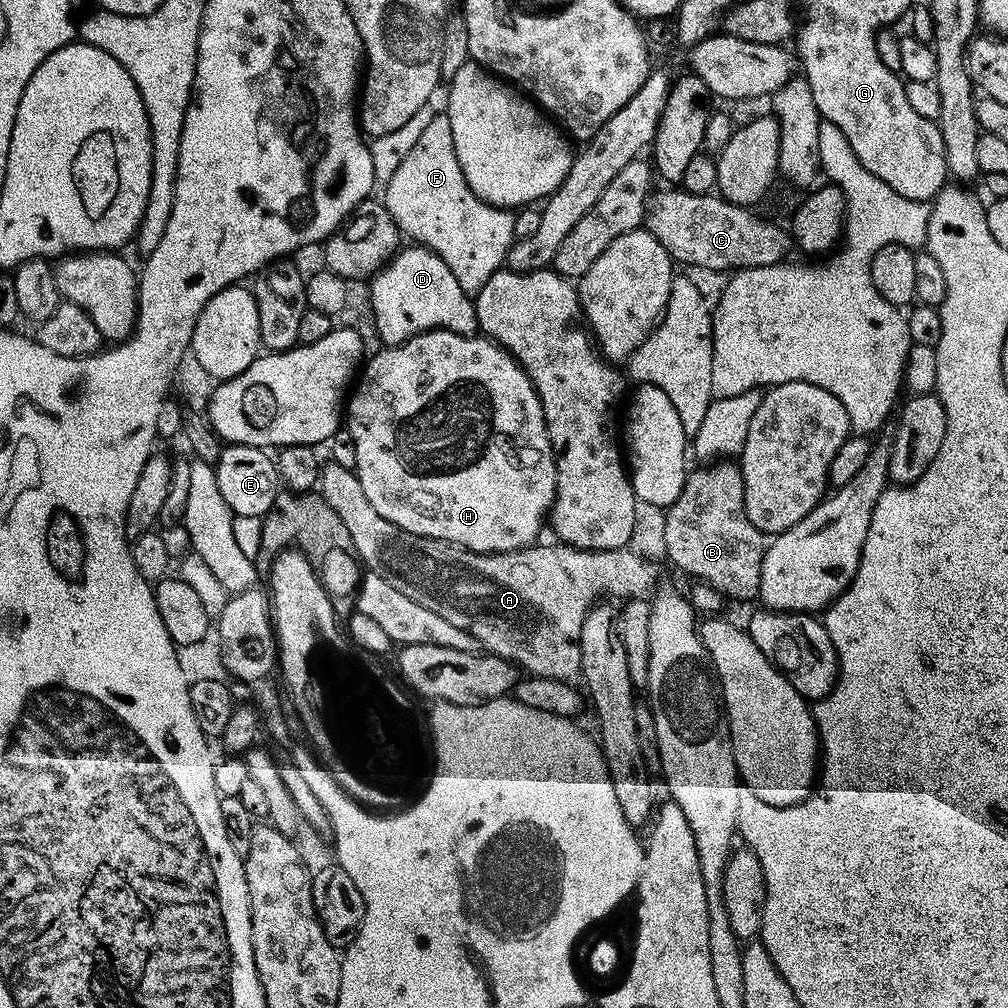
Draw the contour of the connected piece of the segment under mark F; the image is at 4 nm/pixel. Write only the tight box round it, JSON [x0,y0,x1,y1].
[382,114,516,294]

